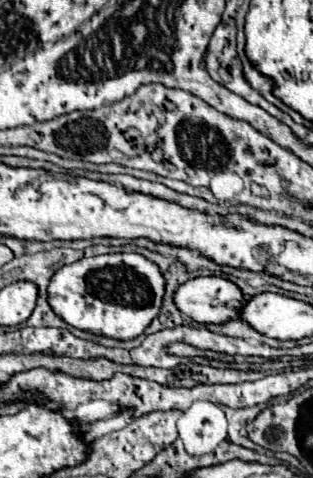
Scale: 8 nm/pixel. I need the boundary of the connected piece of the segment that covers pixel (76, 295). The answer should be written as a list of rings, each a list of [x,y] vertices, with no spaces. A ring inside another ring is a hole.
[[[105,254],[105,256],[93,256],[93,258],[81,258],[73,264],[61,266],[47,286],[47,302],[53,308],[57,316],[61,316],[67,324],[93,332],[103,334],[119,340],[131,340],[151,324],[151,320],[159,314],[161,300],[163,300],[163,288],[165,280],[159,272],[159,268],[143,258],[141,254]]]

